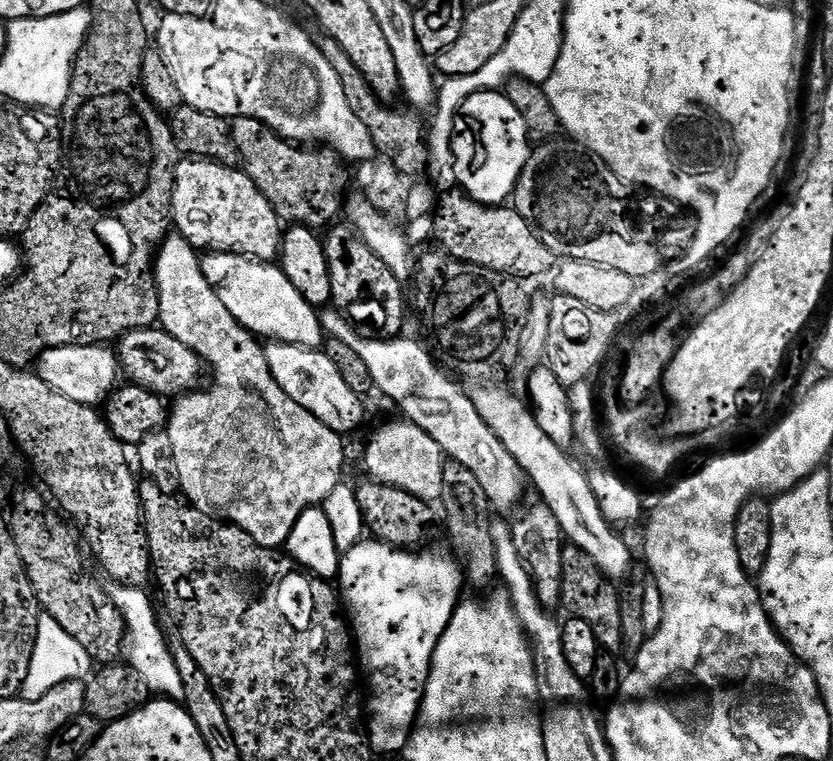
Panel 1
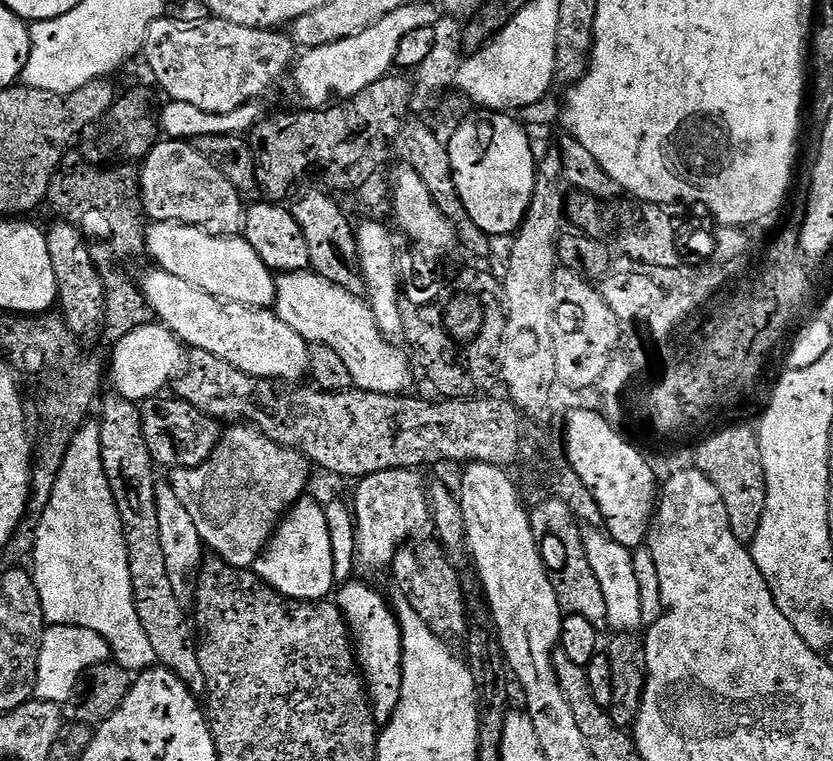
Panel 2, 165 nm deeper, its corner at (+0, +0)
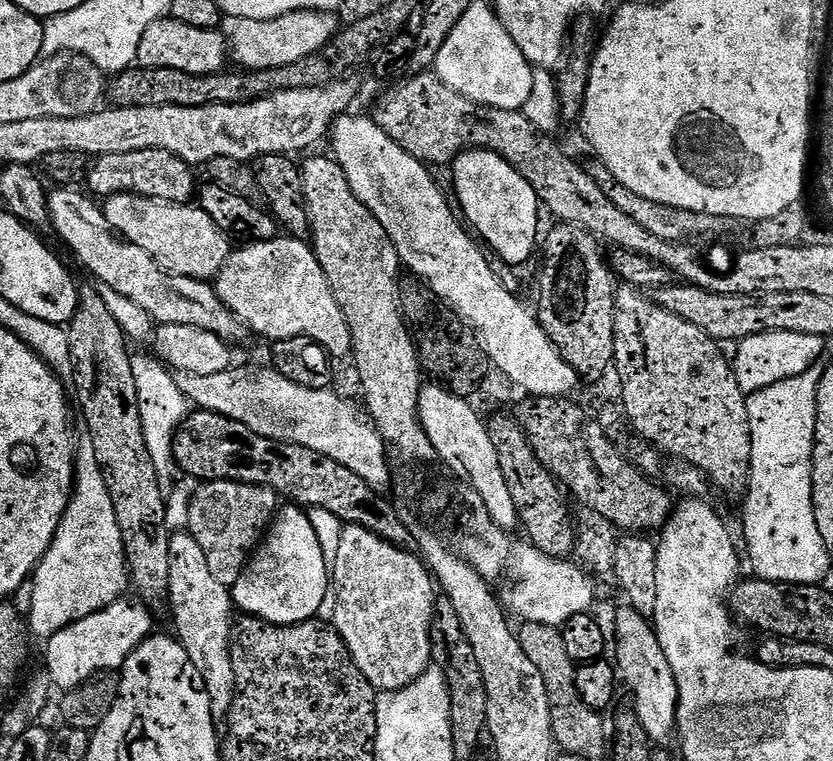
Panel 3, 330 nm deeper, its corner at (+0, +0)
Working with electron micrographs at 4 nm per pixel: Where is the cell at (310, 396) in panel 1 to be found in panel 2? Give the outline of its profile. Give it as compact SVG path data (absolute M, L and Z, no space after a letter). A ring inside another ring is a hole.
M159 268L150 270L152 271L145 276L143 282L140 282L141 292L153 315L171 329L181 344L189 349L206 350L206 354L215 354L217 358L230 362L230 366L238 366L238 370L251 376L261 376L263 380L300 382L303 381L300 379L308 376L308 341L302 338L302 334L298 334L298 330L282 322L273 309L252 308L220 300L214 295L206 294L200 287L190 286L190 282L183 281L168 271Z

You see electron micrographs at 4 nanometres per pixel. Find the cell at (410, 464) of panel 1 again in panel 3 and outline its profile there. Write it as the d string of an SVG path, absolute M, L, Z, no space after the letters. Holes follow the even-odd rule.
M345 524L338 562L330 566L334 600L336 596L331 623L346 642L354 666L377 693L410 686L433 663L432 618L438 592L427 564L415 551L408 551L412 550L386 542L362 526Z

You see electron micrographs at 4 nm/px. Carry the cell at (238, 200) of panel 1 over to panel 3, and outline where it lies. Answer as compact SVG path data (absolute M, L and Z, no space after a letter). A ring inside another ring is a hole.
M134 150L130 154L106 154L95 157L86 172L86 188L93 197L107 198L120 192L133 192L136 196L145 196L155 200L164 200L167 204L186 204L197 195L198 183L193 165L182 158L170 154L170 150Z

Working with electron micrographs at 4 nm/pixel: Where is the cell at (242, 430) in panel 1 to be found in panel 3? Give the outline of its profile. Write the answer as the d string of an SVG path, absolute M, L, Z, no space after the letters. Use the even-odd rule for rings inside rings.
M209 480L201 483L198 494L194 494L192 499L187 531L191 532L194 538L198 538L198 546L202 546L206 562L210 566L210 571L214 573L214 578L218 578L218 582L229 586L238 582L253 552L259 548L260 541L272 527L277 511L278 497L272 488L263 488L257 484L239 484L233 480Z

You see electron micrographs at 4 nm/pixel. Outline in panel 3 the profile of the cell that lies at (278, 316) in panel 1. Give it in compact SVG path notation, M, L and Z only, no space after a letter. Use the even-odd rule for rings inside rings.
M120 192L117 196L107 197L103 201L102 209L106 222L116 236L146 250L162 270L172 275L208 282L220 273L229 258L229 236L217 226L214 218L210 218L210 214L206 214L206 210L202 210L195 203L167 204L164 200L136 196L133 192Z

